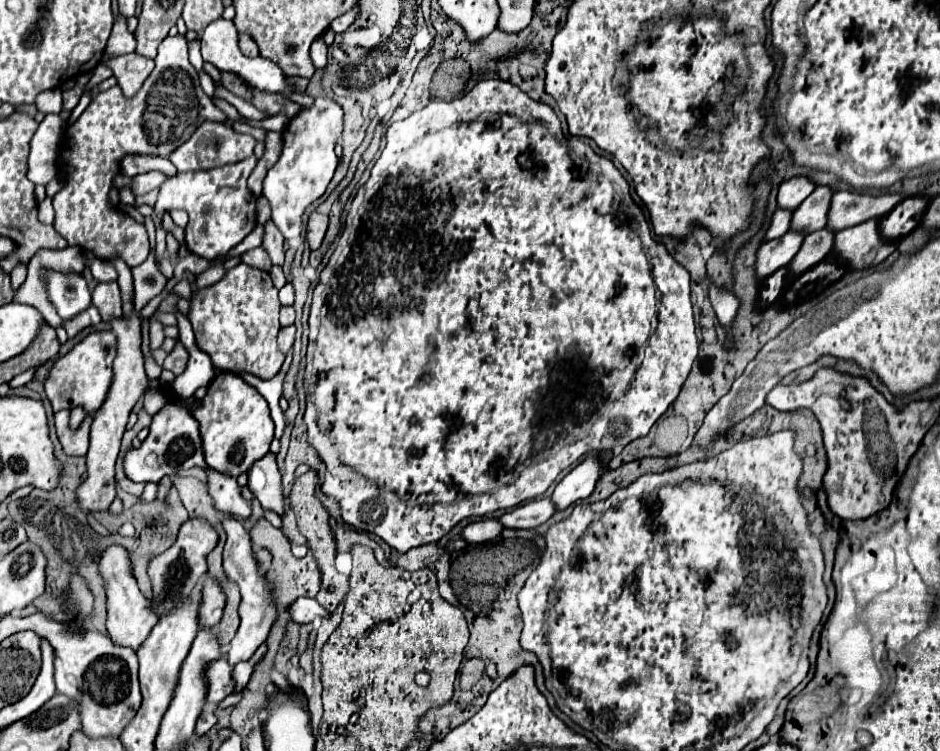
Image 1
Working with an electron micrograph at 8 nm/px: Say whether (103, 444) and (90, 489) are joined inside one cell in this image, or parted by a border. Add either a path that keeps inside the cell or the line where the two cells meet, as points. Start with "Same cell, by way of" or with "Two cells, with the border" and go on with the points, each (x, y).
Same cell, by way of (92, 467)

